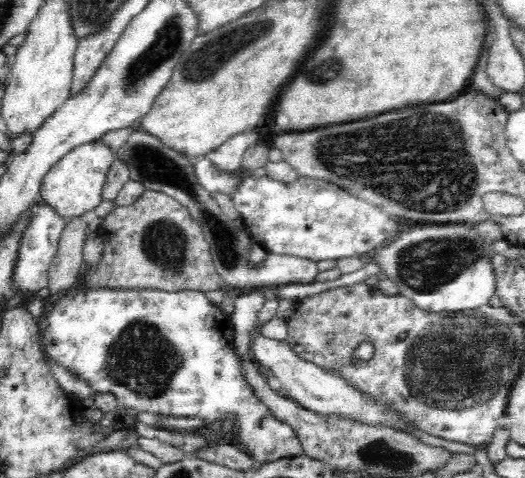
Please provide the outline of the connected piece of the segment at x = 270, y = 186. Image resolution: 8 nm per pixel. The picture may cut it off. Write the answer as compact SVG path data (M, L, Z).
M245 173L239 188L231 197L251 240L271 254L288 254L313 262L365 257L374 253L376 249L382 249L393 238L399 237L403 230L403 226L395 220L395 216L383 214L379 206L355 198L339 186L317 178L299 177L293 182L283 183L266 175L256 178L250 173Z

